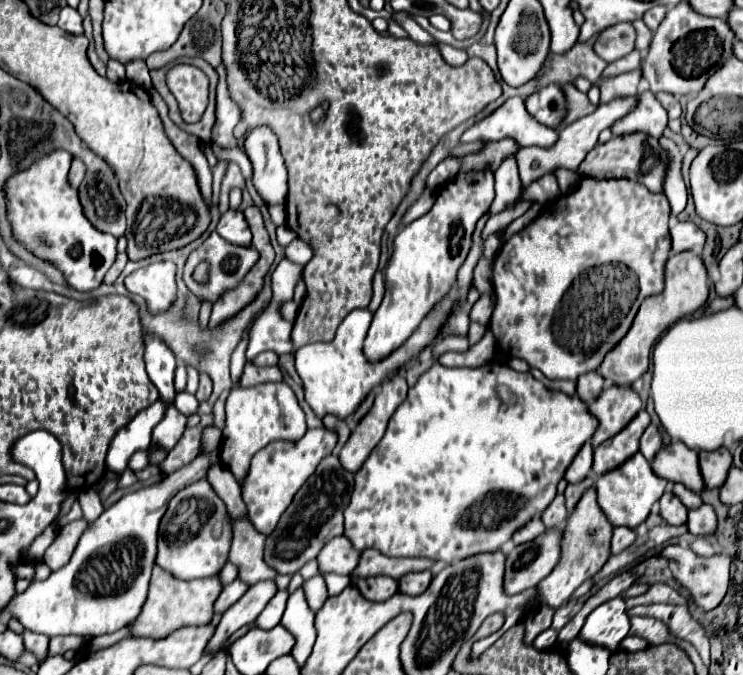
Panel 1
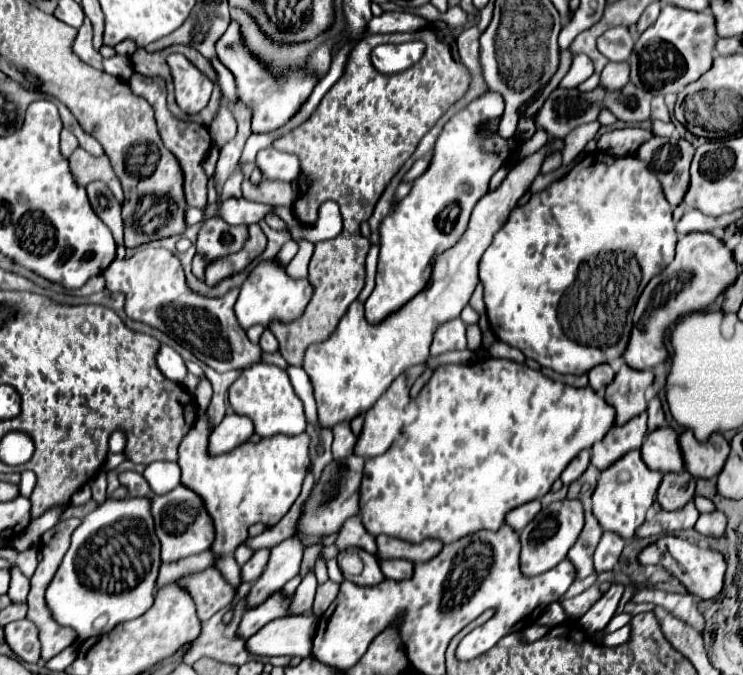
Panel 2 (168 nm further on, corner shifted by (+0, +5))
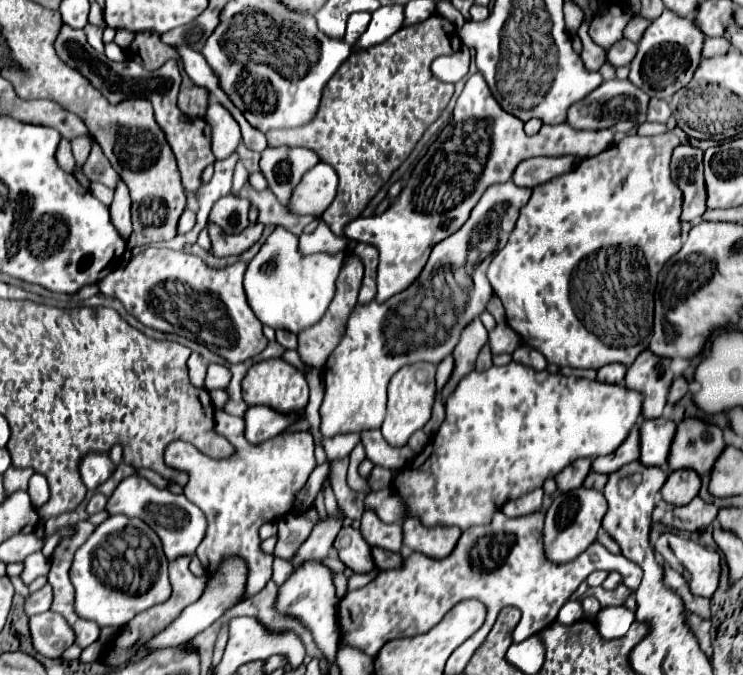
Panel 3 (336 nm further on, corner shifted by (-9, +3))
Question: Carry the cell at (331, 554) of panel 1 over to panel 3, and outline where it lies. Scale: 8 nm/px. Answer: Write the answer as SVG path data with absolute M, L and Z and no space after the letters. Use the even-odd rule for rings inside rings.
M367 509L361 519L361 535L371 547L381 547L387 551L401 551L403 527L401 523L383 523L373 509Z

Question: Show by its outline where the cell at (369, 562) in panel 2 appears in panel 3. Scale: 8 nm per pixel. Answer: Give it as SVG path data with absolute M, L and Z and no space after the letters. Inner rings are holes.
M343 527L333 543L339 559L355 573L367 573L373 569L373 559L369 557L369 545L363 541L361 531L353 527Z

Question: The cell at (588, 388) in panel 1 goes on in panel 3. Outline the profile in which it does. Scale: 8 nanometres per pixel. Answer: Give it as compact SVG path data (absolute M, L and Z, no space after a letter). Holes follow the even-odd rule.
M611 363L601 369L597 369L597 381L601 383L613 383L613 385L623 385L625 383L625 373L627 367L621 363Z

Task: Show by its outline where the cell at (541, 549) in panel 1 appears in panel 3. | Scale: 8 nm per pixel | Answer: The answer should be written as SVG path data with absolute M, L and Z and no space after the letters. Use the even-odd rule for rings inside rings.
M581 485L569 493L557 495L551 501L551 505L547 509L547 517L545 517L543 539L545 539L547 557L551 561L565 563L565 561L571 561L573 557L577 557L581 551L585 551L597 539L605 513L607 513L607 501L605 501L603 493L597 489L589 489L589 487Z

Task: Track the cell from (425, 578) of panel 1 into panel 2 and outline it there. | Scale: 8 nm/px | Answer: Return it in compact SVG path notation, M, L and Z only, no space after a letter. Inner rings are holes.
M390 559L390 561L380 561L380 567L382 567L382 573L386 575L386 579L394 579L394 581L404 581L414 575L414 563L410 563L410 561Z

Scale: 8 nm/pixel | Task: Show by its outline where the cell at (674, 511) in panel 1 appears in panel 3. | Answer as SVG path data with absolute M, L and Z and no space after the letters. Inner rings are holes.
M677 469L671 471L665 485L661 487L661 495L667 503L685 505L689 503L701 487L701 479L693 469Z

